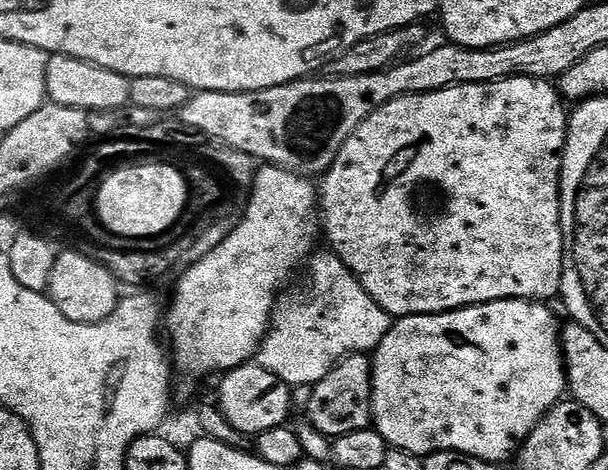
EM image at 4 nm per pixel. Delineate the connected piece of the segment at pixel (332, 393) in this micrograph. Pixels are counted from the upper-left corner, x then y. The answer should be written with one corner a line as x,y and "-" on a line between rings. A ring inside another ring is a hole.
347,356
333,371
325,374
325,378
314,385
313,398
306,406
305,415
306,423
328,438
353,434
357,430
372,427
371,356

